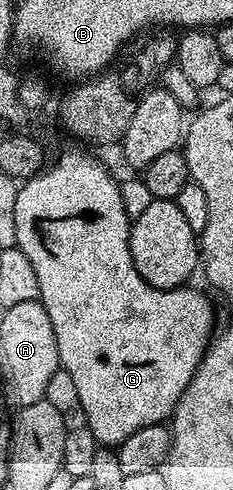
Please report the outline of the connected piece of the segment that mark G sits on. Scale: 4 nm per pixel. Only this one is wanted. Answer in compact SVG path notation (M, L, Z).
M66 152L51 168L50 165L43 167L37 176L25 181L19 187L16 198L16 246L36 269L36 282L40 282L38 299L41 300L44 310L48 310L48 318L52 318L52 330L56 334L58 363L72 378L76 391L80 394L80 406L84 406L84 414L88 414L88 426L92 426L92 434L102 446L120 445L129 436L136 434L136 430L144 430L144 426L169 421L181 405L184 390L188 382L192 382L216 332L214 308L204 293L197 292L196 289L190 288L191 286L154 288L136 270L132 262L132 250L128 239L128 217L118 186L119 181L110 177L109 170L96 157L89 156L86 152Z

